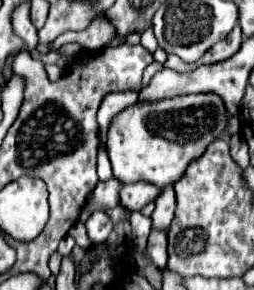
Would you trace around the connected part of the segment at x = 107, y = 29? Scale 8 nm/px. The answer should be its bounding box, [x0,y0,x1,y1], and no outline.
[50,18,113,52]

